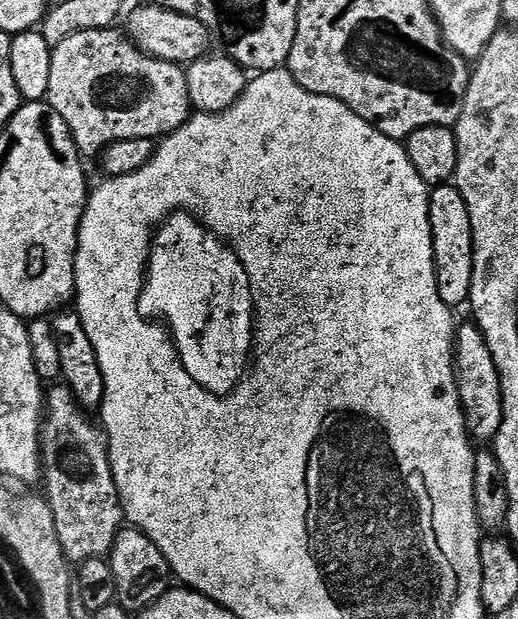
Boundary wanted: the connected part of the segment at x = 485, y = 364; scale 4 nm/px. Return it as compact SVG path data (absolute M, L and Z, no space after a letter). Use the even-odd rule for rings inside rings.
M468 321L465 327L463 324L457 330L454 340L454 362L460 404L464 410L469 436L476 441L491 441L498 433L498 425L502 425L502 395L498 371L494 369L494 361L490 358L490 349L486 349L486 337L482 337L475 322Z

